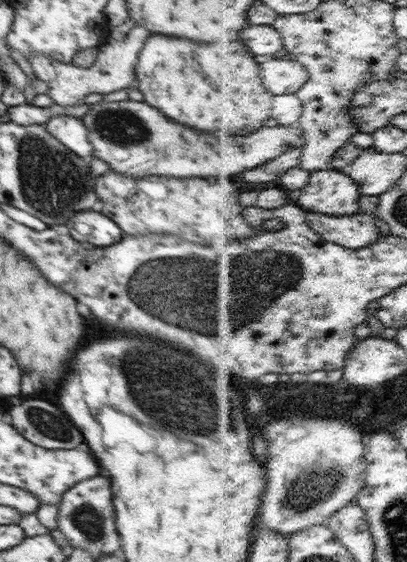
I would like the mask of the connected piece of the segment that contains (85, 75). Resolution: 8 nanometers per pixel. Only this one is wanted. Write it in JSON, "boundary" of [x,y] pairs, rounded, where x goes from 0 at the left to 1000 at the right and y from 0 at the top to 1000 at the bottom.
{"boundary":[[[332,44],[307,59],[302,69],[258,69],[241,82],[238,103],[219,121],[187,125],[179,114],[152,112],[103,94],[71,98],[69,109],[76,112],[86,137],[118,148],[115,167],[138,185],[147,190],[187,190],[187,187],[201,187],[201,176],[221,165],[265,167],[314,155],[319,144],[332,137],[334,101],[369,60],[369,55],[351,44]]]}

